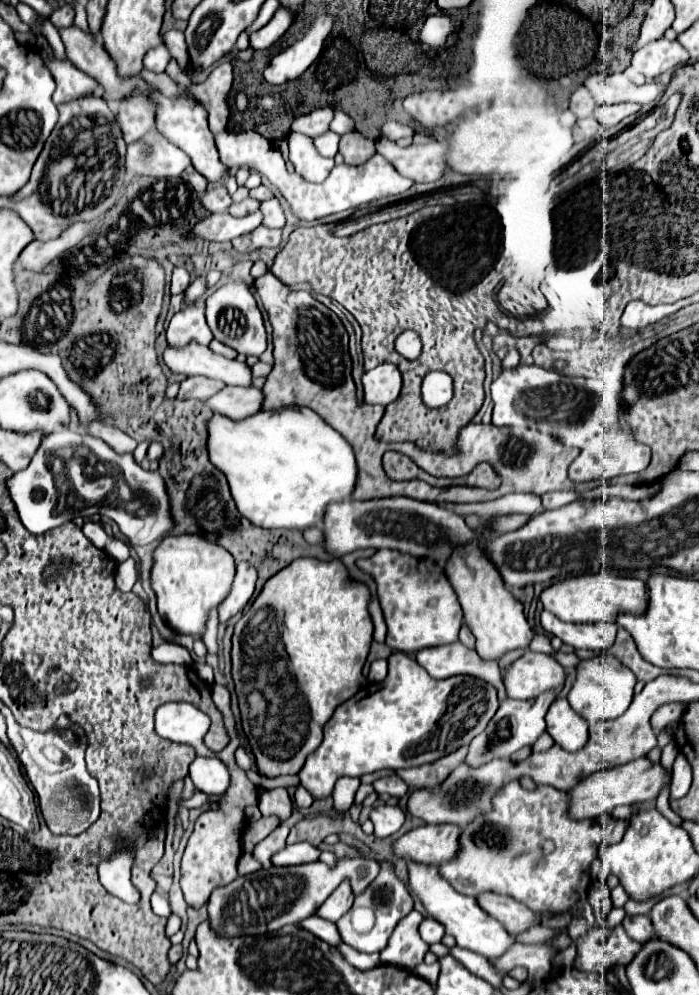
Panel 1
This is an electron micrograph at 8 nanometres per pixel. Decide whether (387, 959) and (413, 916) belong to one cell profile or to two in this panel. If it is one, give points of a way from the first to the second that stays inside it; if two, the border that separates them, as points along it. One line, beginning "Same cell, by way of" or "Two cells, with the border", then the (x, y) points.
Same cell, by way of (396, 938)

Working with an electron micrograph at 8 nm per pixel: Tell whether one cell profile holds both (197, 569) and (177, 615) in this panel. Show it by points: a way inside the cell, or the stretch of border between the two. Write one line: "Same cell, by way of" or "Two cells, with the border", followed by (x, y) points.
Same cell, by way of (180, 592)

